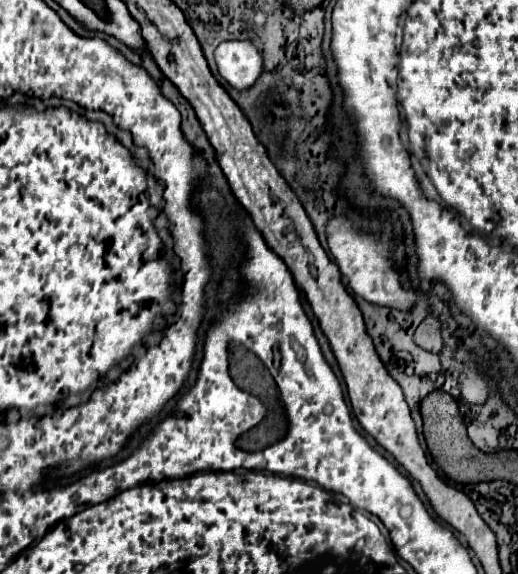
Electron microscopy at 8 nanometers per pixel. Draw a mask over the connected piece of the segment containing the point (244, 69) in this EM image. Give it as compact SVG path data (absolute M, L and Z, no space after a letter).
M224 41L216 49L220 75L238 91L250 89L262 75L262 53L250 41Z

